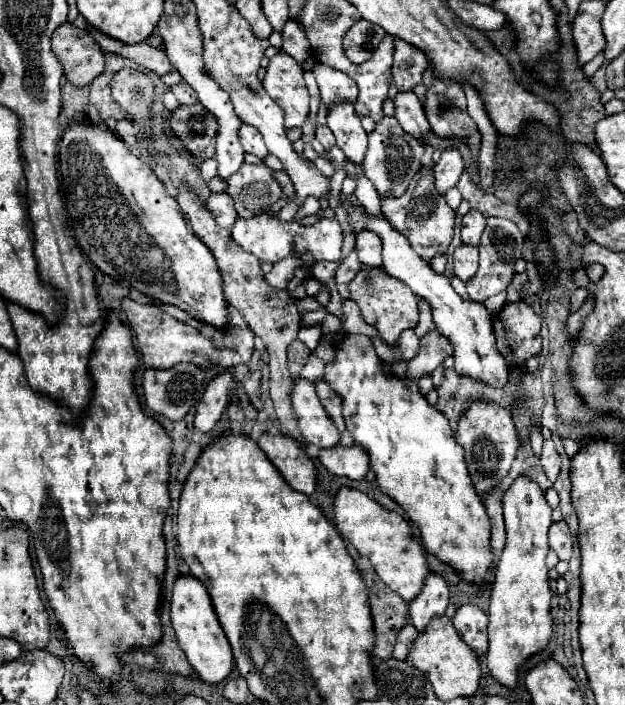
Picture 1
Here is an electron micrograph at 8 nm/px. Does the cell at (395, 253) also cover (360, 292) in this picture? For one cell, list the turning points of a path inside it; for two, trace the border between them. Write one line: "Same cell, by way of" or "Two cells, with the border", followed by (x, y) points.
Two cells, with the border (382, 267), (383, 270), (385, 270), (385, 272), (389, 274), (389, 276), (393, 276), (393, 278), (397, 278), (398, 281), (405, 283), (416, 295)

